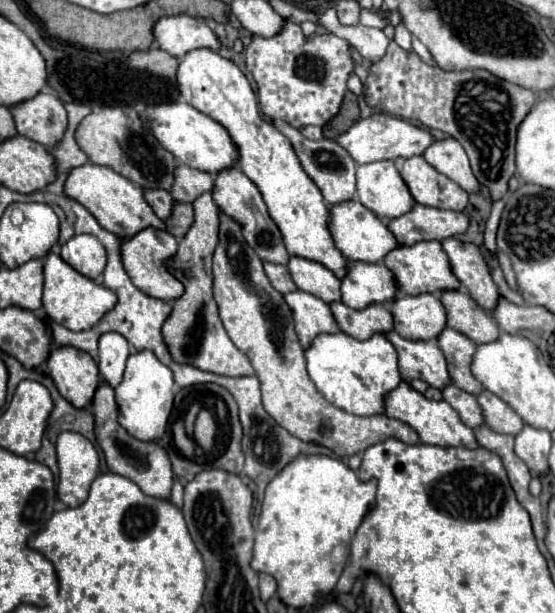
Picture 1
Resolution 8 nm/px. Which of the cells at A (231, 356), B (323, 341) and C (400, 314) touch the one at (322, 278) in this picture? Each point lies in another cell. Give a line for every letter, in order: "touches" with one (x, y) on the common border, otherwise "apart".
A: apart
B: apart
C: apart

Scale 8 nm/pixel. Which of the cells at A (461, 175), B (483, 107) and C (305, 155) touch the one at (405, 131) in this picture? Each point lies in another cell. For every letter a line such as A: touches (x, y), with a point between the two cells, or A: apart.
A: touches (425, 148)
B: touches (391, 115)
C: touches (346, 151)

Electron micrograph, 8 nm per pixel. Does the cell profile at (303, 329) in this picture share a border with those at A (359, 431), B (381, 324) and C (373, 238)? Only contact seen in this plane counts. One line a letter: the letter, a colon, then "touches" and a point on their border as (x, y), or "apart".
A: touches (293, 321)
B: touches (333, 316)
C: apart

